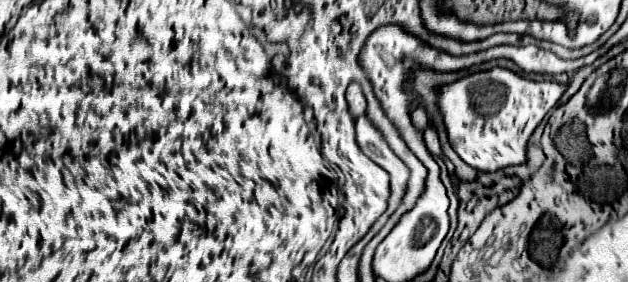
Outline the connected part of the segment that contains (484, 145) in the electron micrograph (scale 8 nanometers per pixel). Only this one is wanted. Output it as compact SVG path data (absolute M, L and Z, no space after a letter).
M492 68L436 86L434 94L454 152L468 166L480 172L494 172L526 160L526 144L532 132L564 90L566 86L556 82L534 82L506 68Z

